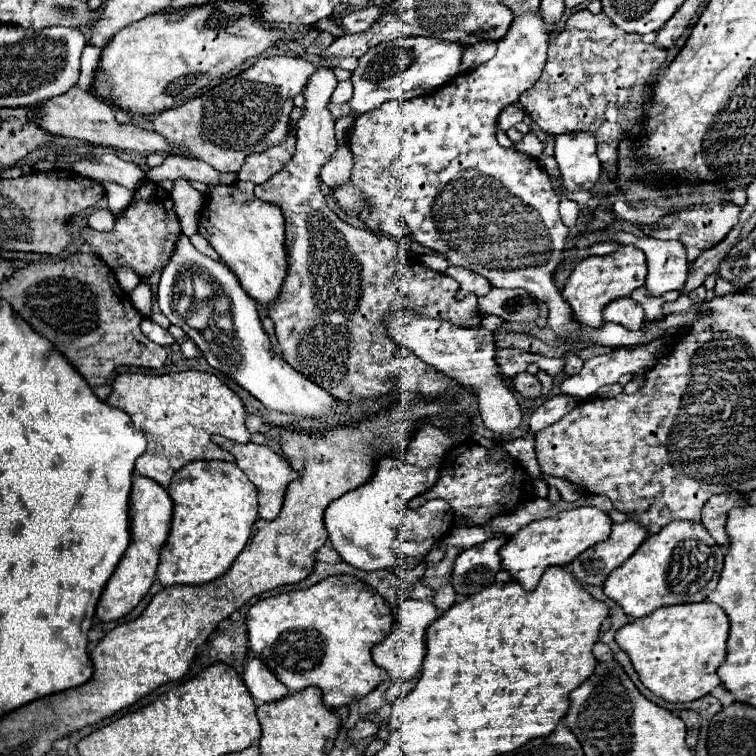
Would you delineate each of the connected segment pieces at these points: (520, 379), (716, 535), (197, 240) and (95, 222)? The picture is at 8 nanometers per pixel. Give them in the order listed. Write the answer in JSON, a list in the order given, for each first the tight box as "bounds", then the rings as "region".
[{"bounds":[513,373,541,399],"region":[[[519,373],[513,377],[513,389],[525,399],[537,399],[541,395],[541,383],[531,373]]]},{"bounds":[701,493,749,547],"region":[[[721,493],[721,495],[713,495],[705,507],[703,507],[703,515],[701,515],[701,523],[705,525],[705,529],[709,531],[709,535],[723,547],[729,547],[729,537],[725,531],[725,521],[727,515],[733,507],[747,507],[749,501],[739,495],[739,493]]]},{"bounds":[191,233,219,259],"region":[[[195,233],[193,237],[191,237],[191,243],[195,245],[195,249],[199,251],[199,253],[203,253],[203,255],[207,255],[207,257],[211,257],[211,259],[219,259],[217,257],[217,251],[209,245],[209,241],[205,241],[205,237],[201,237],[199,233]]]},{"bounds":[89,209,115,233],"region":[[[97,209],[95,213],[89,215],[89,227],[93,227],[95,231],[107,233],[109,229],[113,229],[115,225],[115,217],[111,215],[109,209]]]}]

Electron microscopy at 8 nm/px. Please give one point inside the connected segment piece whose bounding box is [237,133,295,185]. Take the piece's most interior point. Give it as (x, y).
(262, 166)

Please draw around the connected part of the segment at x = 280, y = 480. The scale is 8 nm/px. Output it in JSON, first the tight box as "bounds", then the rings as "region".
{"bounds":[211,435,297,519],"region":[[[213,435],[211,437],[221,449],[229,451],[235,457],[237,467],[249,477],[249,481],[257,487],[257,497],[259,497],[259,517],[261,519],[275,519],[279,515],[279,509],[283,505],[283,495],[285,495],[285,487],[289,485],[289,481],[293,481],[297,477],[297,473],[293,473],[293,469],[287,465],[287,461],[277,455],[275,451],[271,451],[267,445],[255,445],[255,443],[233,443],[221,435]]]}

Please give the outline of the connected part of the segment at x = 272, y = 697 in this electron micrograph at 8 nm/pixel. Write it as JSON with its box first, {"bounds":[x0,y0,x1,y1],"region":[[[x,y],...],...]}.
{"bounds":[243,657,291,703],"region":[[[253,657],[245,661],[243,681],[257,703],[273,703],[291,693],[283,683],[277,681],[273,673],[269,673],[269,669],[259,659]]]}

